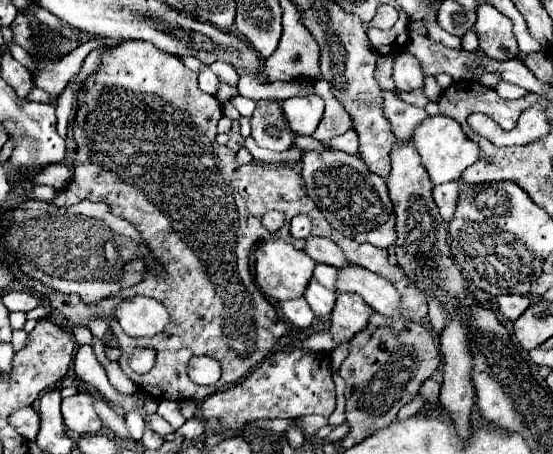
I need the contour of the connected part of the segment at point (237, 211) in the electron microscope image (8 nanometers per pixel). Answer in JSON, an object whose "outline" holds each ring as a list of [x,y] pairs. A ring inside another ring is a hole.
{"outline":[[[126,40],[126,42],[116,44],[114,48],[104,50],[98,70],[92,72],[82,84],[82,90],[78,90],[78,110],[76,110],[76,120],[74,120],[74,130],[72,130],[74,140],[76,140],[74,178],[64,190],[58,192],[52,204],[72,206],[82,200],[108,204],[112,214],[132,222],[136,230],[142,234],[144,242],[154,254],[154,260],[158,262],[154,276],[146,276],[136,286],[121,290],[116,296],[88,306],[82,302],[78,294],[58,294],[56,290],[48,290],[48,286],[44,286],[42,282],[24,278],[24,274],[16,274],[18,282],[44,294],[50,300],[54,310],[74,320],[76,324],[82,324],[86,318],[108,318],[118,302],[128,297],[152,296],[158,302],[162,302],[170,314],[170,322],[160,334],[152,338],[132,338],[124,334],[118,321],[108,319],[112,336],[116,338],[118,348],[122,350],[122,356],[118,360],[120,368],[140,390],[154,396],[156,400],[190,400],[190,398],[202,400],[210,396],[214,390],[218,390],[220,386],[242,380],[256,364],[264,360],[264,356],[274,346],[276,338],[284,336],[290,330],[292,332],[300,330],[290,324],[284,324],[282,316],[276,312],[276,308],[264,298],[264,294],[254,284],[252,272],[250,272],[250,250],[264,238],[280,238],[280,240],[290,242],[296,248],[304,248],[306,240],[292,238],[288,230],[290,220],[298,214],[310,216],[312,236],[326,236],[334,240],[352,264],[364,266],[366,270],[388,278],[396,286],[396,290],[400,290],[400,310],[404,310],[404,318],[422,322],[422,318],[428,316],[426,294],[422,294],[422,290],[410,284],[410,280],[402,274],[400,266],[388,264],[388,258],[386,258],[388,250],[376,248],[368,242],[362,242],[362,244],[354,242],[352,238],[346,238],[338,230],[332,230],[324,214],[306,196],[306,190],[302,190],[302,178],[296,170],[292,170],[286,164],[262,166],[256,160],[242,166],[238,164],[234,152],[216,144],[214,142],[218,134],[216,124],[220,118],[222,118],[220,102],[198,88],[198,74],[188,70],[178,56],[166,54],[158,50],[156,46],[152,46],[150,42],[136,42],[136,40]],[[268,210],[280,210],[286,214],[286,226],[278,230],[276,234],[270,234],[260,222],[262,214]],[[136,346],[152,346],[158,352],[156,364],[148,374],[136,374],[128,366],[128,356]],[[198,354],[212,356],[222,364],[220,382],[212,386],[198,386],[188,378],[186,364],[192,356],[198,356]]]}

